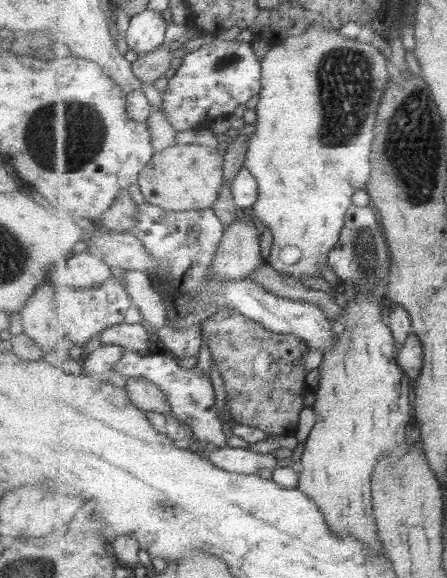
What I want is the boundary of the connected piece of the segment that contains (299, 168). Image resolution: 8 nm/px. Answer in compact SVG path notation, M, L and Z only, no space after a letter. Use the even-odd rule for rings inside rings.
M312 26L308 32L288 38L282 43L272 44L272 48L263 58L263 92L256 108L257 112L257 134L249 143L247 169L250 170L258 179L261 189L260 201L255 205L254 212L258 220L264 226L270 228L273 233L272 253L268 257L269 264L276 268L282 275L292 278L313 277L314 279L322 279L322 269L325 264L330 263L330 254L334 246L340 242L342 233L347 222L348 211L354 205L354 196L360 190L366 190L368 181L371 180L373 174L373 165L371 155L373 154L373 146L375 145L375 129L377 128L378 108L384 100L386 94L386 86L392 82L392 62L384 53L383 47L374 42L364 43L357 38L348 38L340 33L340 30L328 30L328 28L320 28L320 26ZM286 246L297 246L301 249L302 257L299 263L288 266L282 262L280 254Z

